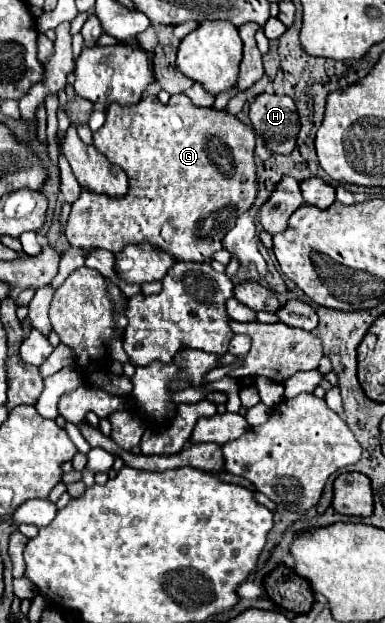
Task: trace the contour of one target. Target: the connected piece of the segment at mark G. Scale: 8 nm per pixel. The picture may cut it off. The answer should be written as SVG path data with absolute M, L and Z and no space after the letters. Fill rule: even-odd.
M184 93L172 95L166 105L154 95L146 95L140 103L130 107L112 103L106 111L104 127L94 133L94 147L126 171L130 191L122 199L112 199L82 189L80 199L72 205L66 225L70 249L61 256L58 273L50 281L50 287L56 291L72 272L84 266L86 255L94 249L118 253L130 243L148 241L172 253L178 261L204 263L212 259L212 255L222 249L222 239L228 229L232 229L238 215L248 211L256 199L258 177L254 163L254 141L254 131L234 115L212 107L196 107Z

